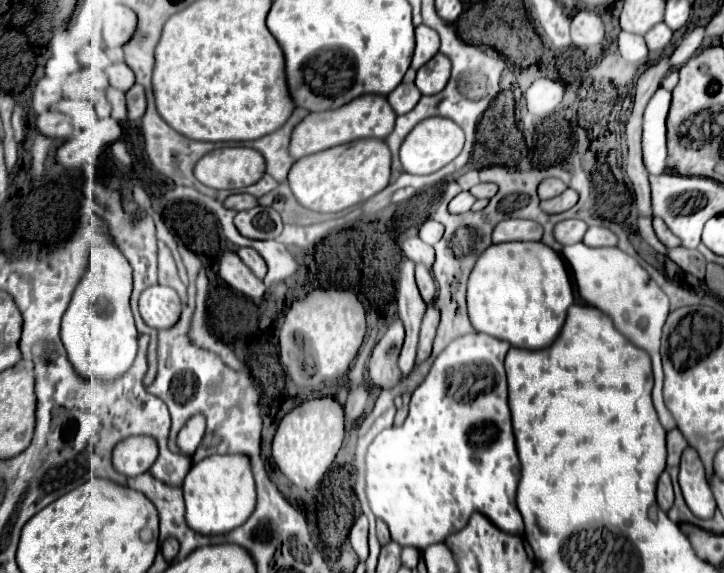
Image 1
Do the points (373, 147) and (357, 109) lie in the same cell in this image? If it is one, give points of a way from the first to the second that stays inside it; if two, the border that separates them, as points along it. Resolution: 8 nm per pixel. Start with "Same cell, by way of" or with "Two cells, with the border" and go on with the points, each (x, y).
Two cells, with the border (295, 161), (298, 158), (303, 158), (322, 150), (329, 150), (334, 146), (347, 144), (354, 140), (366, 138), (385, 139)

